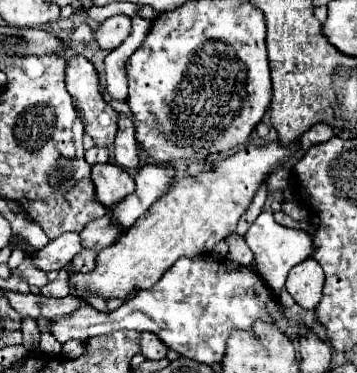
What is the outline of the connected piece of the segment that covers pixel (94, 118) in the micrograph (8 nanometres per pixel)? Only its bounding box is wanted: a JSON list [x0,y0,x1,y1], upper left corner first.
[66,55,118,147]

